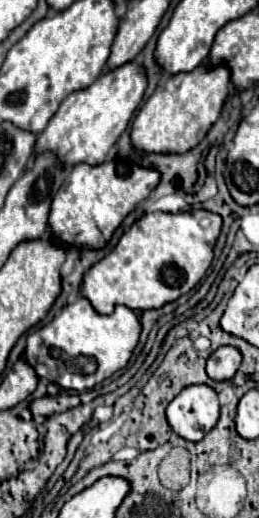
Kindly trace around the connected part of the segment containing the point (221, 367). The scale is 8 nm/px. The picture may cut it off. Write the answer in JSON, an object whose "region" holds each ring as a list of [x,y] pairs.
{"region":[[[233,346],[217,348],[207,360],[207,374],[213,380],[229,380],[241,364],[241,352]]]}

